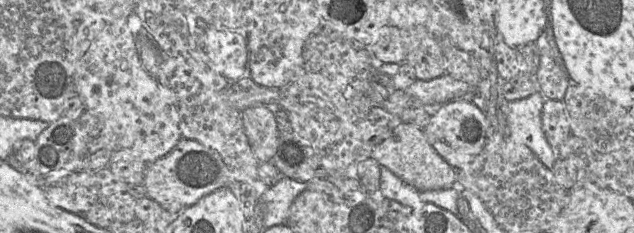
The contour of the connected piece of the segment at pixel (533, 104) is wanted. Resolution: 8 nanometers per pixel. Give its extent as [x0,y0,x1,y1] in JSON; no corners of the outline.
[507,91,557,169]

